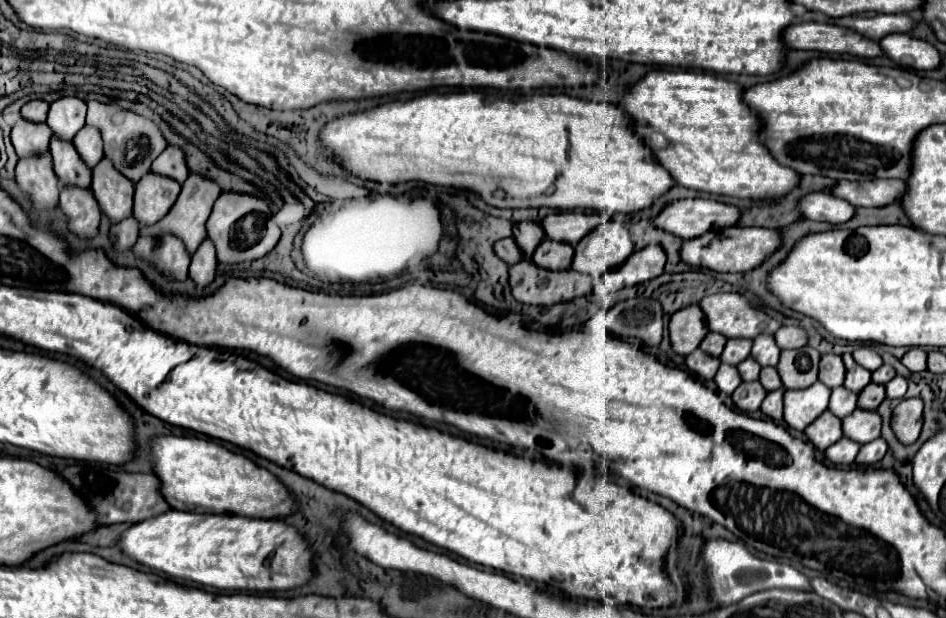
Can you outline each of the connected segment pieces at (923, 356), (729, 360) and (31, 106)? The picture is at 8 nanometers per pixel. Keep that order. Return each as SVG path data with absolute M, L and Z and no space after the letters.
M911 348L901 362L911 370L911 372L923 372L927 370L927 352L923 348Z
M731 338L721 354L721 362L737 366L751 354L751 344L753 340L747 340L747 338Z
M31 100L21 108L21 116L31 122L45 122L49 112L49 102L45 100Z

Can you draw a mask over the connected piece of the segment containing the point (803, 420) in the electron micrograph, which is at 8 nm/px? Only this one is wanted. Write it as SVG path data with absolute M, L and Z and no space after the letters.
M815 382L807 390L787 390L785 392L785 422L795 430L805 430L821 412L827 410L831 390Z

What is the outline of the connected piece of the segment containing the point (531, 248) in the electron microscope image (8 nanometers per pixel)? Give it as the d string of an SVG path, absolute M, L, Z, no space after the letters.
M523 220L523 222L513 224L513 236L515 236L515 242L519 244L519 248L527 256L531 256L535 252L535 248L539 246L539 242L543 240L543 228L537 222Z

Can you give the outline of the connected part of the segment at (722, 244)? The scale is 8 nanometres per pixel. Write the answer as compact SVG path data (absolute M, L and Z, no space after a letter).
M725 228L719 232L707 232L705 236L685 240L681 248L681 258L693 266L705 266L715 272L749 272L761 266L773 252L781 246L781 234L769 228Z

